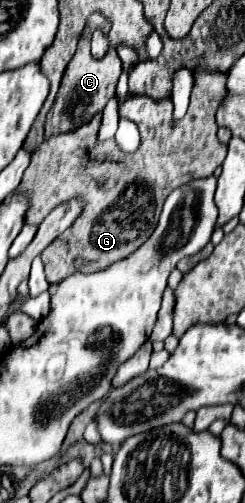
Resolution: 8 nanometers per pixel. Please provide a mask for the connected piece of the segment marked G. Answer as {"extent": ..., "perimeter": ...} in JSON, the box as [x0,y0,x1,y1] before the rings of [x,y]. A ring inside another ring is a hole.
{"extent":[16,70,226,284],"perimeter":[[[194,70],[194,90],[190,96],[190,108],[182,120],[176,120],[172,116],[172,100],[162,98],[154,100],[150,96],[132,96],[124,104],[120,104],[120,116],[130,118],[134,124],[138,124],[142,142],[140,148],[134,154],[122,152],[114,138],[112,140],[98,140],[98,128],[102,122],[102,112],[94,114],[94,118],[66,134],[50,136],[46,138],[34,152],[32,152],[32,162],[28,170],[24,172],[24,178],[20,186],[16,188],[18,194],[28,194],[30,198],[30,210],[26,214],[26,222],[40,222],[56,204],[62,204],[70,198],[84,198],[86,208],[80,214],[80,218],[64,232],[60,234],[48,250],[42,252],[42,262],[44,262],[44,272],[46,278],[52,284],[62,282],[70,274],[82,272],[82,274],[92,274],[94,270],[106,270],[110,264],[130,256],[136,252],[144,240],[150,238],[152,234],[152,224],[156,226],[156,216],[162,210],[162,204],[166,196],[172,192],[172,188],[178,188],[182,180],[194,180],[194,178],[208,178],[214,174],[216,166],[220,166],[226,158],[226,146],[218,142],[216,138],[216,110],[224,102],[224,82],[226,74],[212,74],[210,70]]]}

